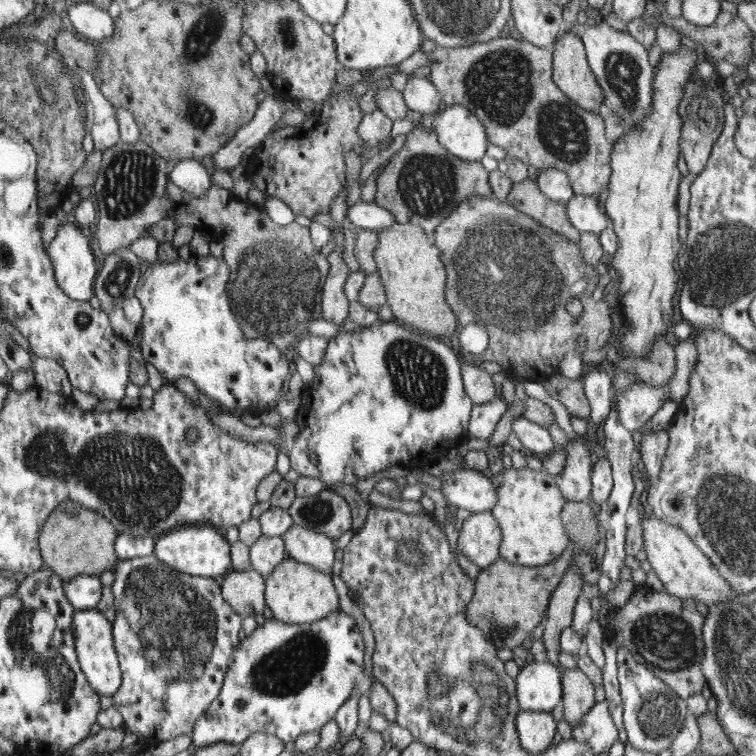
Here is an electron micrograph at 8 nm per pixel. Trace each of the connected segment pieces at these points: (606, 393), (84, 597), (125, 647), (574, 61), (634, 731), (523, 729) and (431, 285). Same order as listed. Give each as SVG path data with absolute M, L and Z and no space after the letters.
M590 367L581 381L591 408L590 416L594 423L599 424L611 411L612 376L609 370Z
M80 575L64 581L65 594L76 610L96 609L102 596L102 583L94 575Z
M154 554L123 560L113 573L111 588L117 608L113 638L123 677L121 689L112 699L113 707L125 720L123 728L143 740L154 738L160 742L191 735L198 720L209 711L210 704L221 693L233 653L241 644L242 617L224 595L220 596L216 580L183 573L157 559Z
M563 32L552 46L553 81L584 110L599 114L605 91L597 81L593 69L586 64L584 45L580 36Z
M623 646L617 647L617 679L622 697L623 722L632 748L645 753L660 753L668 750L684 727L687 702L679 698L646 666L639 662Z
M521 711L517 718L517 730L521 746L530 754L539 755L549 749L556 734L556 722L550 713L543 711Z
M396 223L379 231L378 246L374 252L378 275L385 284L386 295L395 321L428 330L438 336L450 336L459 326L457 316L444 300L448 272L444 268L440 248L436 248L420 226Z

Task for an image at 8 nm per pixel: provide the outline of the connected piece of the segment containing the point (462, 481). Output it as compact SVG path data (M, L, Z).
M469 468L449 471L439 478L442 495L449 505L458 509L471 513L491 511L498 497L488 475Z

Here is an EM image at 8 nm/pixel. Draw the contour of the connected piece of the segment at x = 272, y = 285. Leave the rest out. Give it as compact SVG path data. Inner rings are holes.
M231 190L229 198L220 216L226 220L223 258L233 270L228 288L233 310L248 337L263 338L294 355L296 344L307 338L310 326L323 317L321 299L333 264L312 242L306 226L295 221L280 226L270 220L264 207L239 199Z

